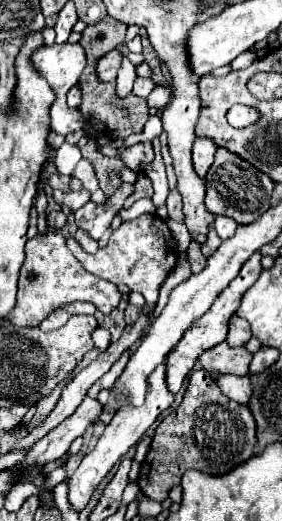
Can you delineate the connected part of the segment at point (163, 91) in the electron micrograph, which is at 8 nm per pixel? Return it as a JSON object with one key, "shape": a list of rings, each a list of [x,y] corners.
{"shape":[[[155,86],[153,92],[147,96],[147,106],[159,110],[167,104],[167,100],[169,100],[169,88],[167,86]]]}

